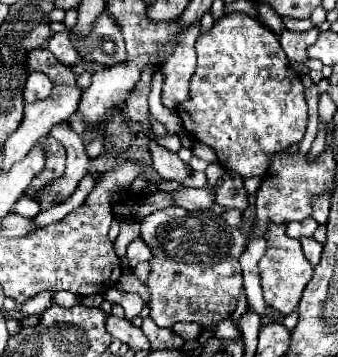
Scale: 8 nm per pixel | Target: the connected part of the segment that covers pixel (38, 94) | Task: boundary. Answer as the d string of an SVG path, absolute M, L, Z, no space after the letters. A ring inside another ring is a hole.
M33 71L27 77L27 83L25 83L25 101L31 103L31 101L47 99L49 93L51 93L51 89L53 89L53 83L49 81L49 77L45 77L43 73Z

